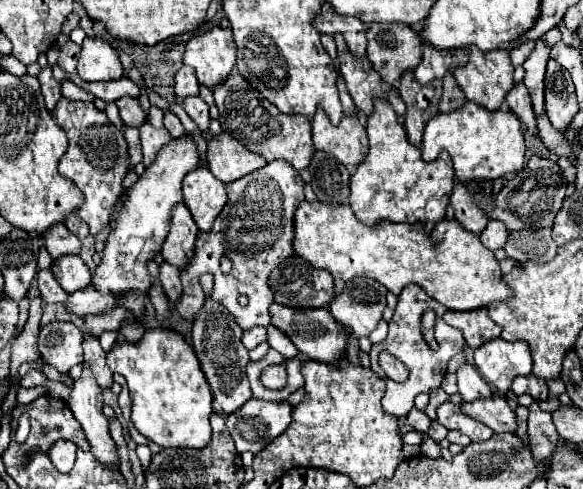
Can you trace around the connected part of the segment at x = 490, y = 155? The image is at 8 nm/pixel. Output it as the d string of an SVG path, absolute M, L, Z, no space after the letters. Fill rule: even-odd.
M466 101L462 107L450 113L438 113L426 123L422 157L426 161L432 161L442 149L450 153L460 183L474 179L498 179L520 171L524 165L522 123L512 111L488 111L472 101Z

